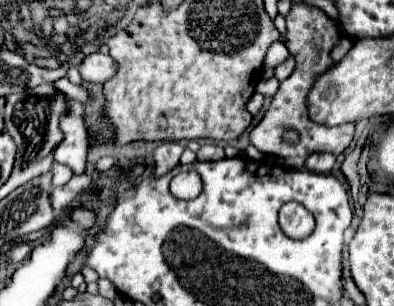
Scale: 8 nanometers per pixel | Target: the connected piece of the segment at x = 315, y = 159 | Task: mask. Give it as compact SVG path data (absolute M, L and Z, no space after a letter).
M311 152L307 156L305 168L311 170L311 172L325 172L325 174L329 174L333 164L335 164L335 156L333 154L329 154L329 152Z

